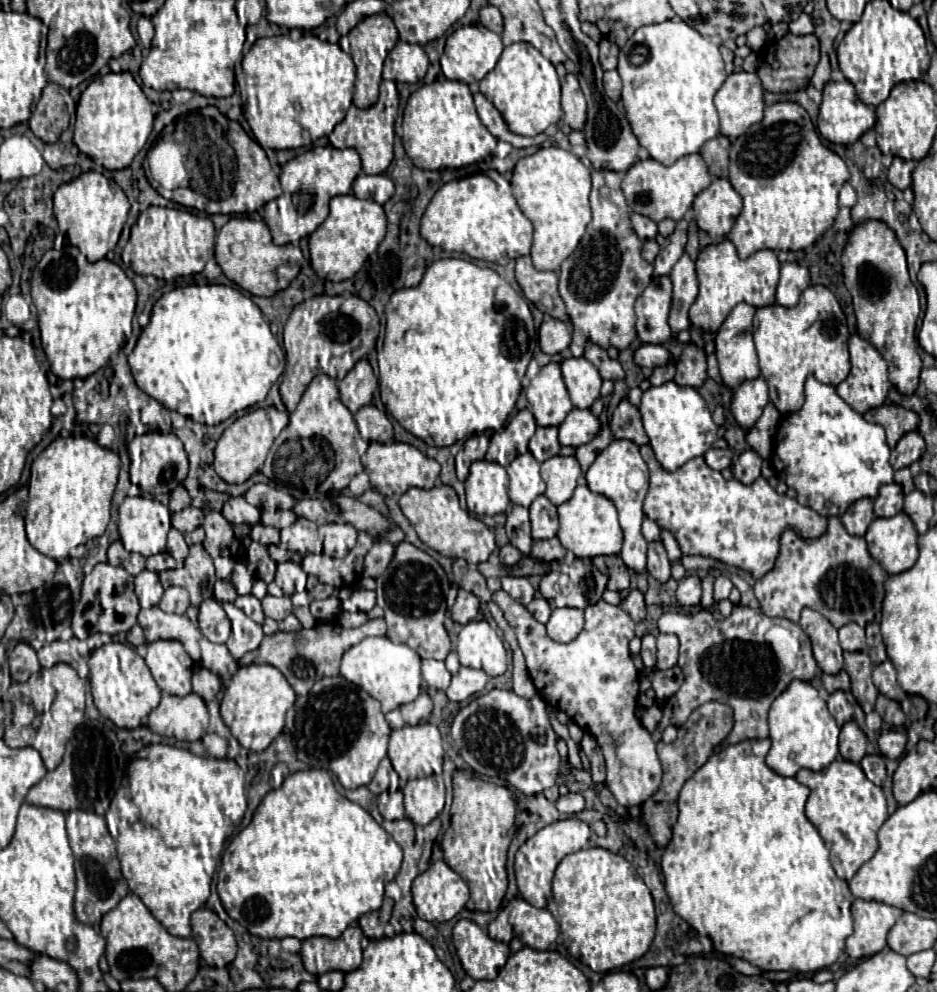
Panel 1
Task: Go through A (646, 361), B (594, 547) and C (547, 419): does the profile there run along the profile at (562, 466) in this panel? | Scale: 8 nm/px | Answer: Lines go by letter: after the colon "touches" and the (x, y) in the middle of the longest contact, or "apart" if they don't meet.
A: apart
B: touches (571, 494)
C: apart

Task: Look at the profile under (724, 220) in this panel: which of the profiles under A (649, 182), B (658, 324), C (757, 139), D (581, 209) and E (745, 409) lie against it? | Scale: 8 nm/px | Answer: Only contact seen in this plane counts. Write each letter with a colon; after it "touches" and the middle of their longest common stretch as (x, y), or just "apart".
A: touches (697, 194)
B: apart
C: touches (742, 204)
D: apart
E: apart

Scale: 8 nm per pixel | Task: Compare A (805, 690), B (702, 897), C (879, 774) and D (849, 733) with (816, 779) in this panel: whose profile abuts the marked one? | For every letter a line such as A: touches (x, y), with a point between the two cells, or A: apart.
A: touches (814, 769)
B: touches (817, 830)
C: touches (867, 776)
D: touches (849, 760)

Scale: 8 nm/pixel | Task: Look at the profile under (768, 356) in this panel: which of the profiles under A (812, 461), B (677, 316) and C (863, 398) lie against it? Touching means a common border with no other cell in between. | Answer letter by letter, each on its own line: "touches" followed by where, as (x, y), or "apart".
A: touches (804, 391)
B: apart
C: touches (848, 358)

